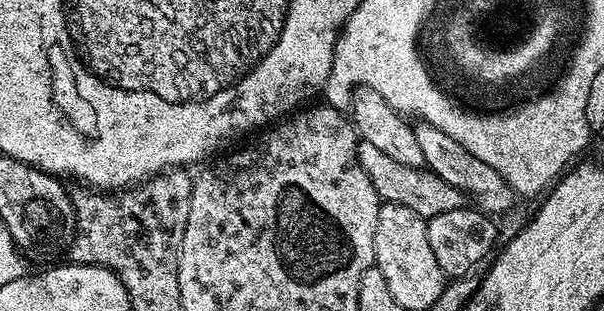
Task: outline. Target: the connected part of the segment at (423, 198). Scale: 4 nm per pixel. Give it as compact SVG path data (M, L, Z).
M358 141L357 163L363 168L363 172L367 172L371 184L375 184L375 192L382 203L403 204L403 208L411 208L411 212L415 212L420 218L428 220L439 216L439 212L459 210L466 205L465 195L459 188L451 188L447 180L439 180L439 176L435 176L427 168L399 164L370 142Z

